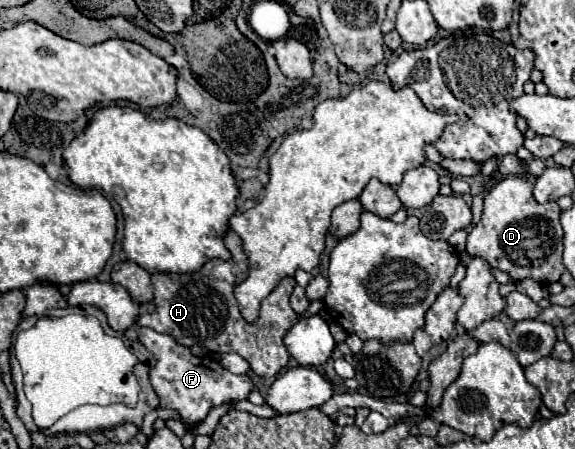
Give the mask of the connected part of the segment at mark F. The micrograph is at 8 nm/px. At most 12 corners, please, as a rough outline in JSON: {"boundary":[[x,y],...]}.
{"boundary":[[147,327],[139,341],[155,357],[149,383],[159,407],[187,423],[247,399],[247,375],[195,357]]}

